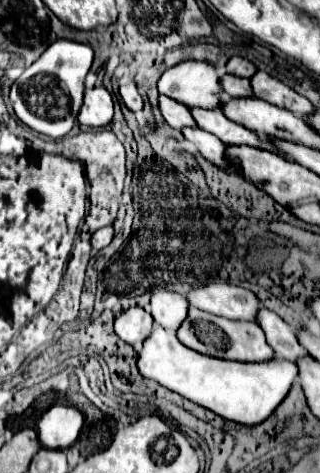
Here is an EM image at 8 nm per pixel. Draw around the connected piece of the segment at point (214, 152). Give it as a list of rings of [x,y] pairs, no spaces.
[[[187,127],[187,129],[183,129],[183,137],[185,137],[187,141],[191,141],[191,143],[197,147],[197,151],[199,151],[209,163],[213,163],[217,169],[221,169],[221,171],[227,173],[227,175],[243,177],[239,161],[227,155],[227,145],[225,145],[223,141],[219,141],[215,135],[207,133],[207,131],[199,129],[199,127],[195,127],[195,129],[189,129],[189,127]]]

